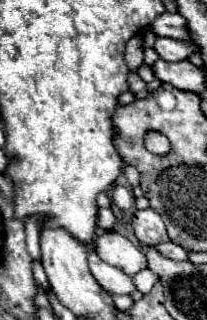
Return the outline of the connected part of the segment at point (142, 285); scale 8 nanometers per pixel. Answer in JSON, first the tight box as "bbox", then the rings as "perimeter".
{"bbox":[133,269,157,293],"perimeter":[[[143,269],[143,271],[139,271],[135,277],[133,277],[133,281],[135,281],[135,285],[137,285],[137,289],[141,291],[141,293],[149,293],[151,289],[153,289],[153,285],[157,283],[157,275],[155,273],[151,273],[149,269]]]}

